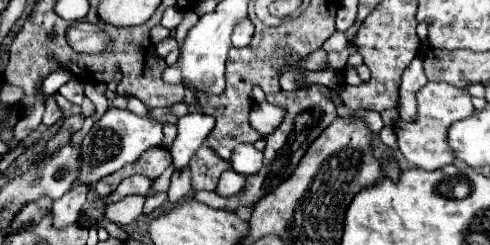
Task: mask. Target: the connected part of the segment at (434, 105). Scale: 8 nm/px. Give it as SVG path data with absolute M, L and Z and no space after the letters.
M426 83L416 93L416 101L418 101L418 113L414 121L404 121L404 119L394 121L394 133L396 133L402 155L414 167L420 167L426 171L434 171L444 165L450 165L454 161L454 155L452 155L452 149L448 149L448 141L446 141L448 127L454 121L472 115L474 107L470 101L470 93L466 89L448 85L448 83Z

